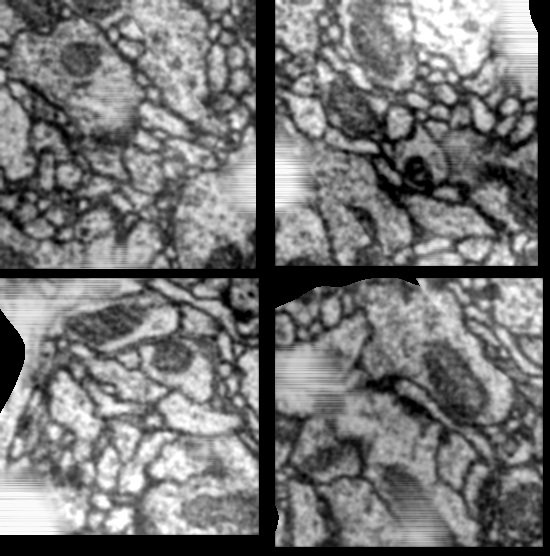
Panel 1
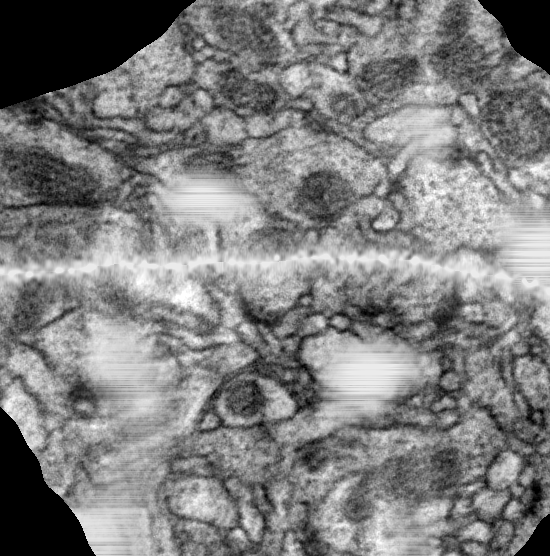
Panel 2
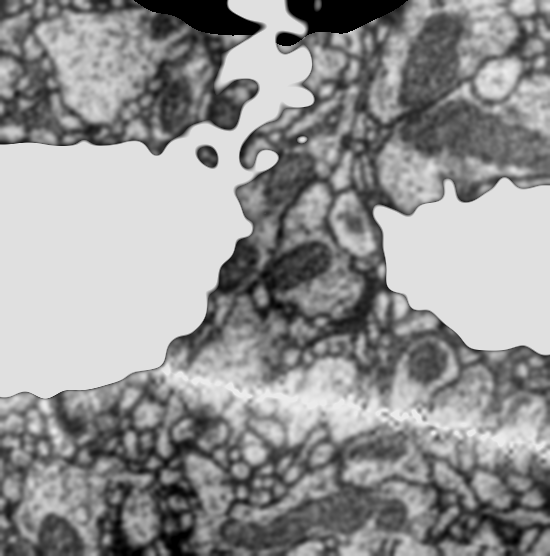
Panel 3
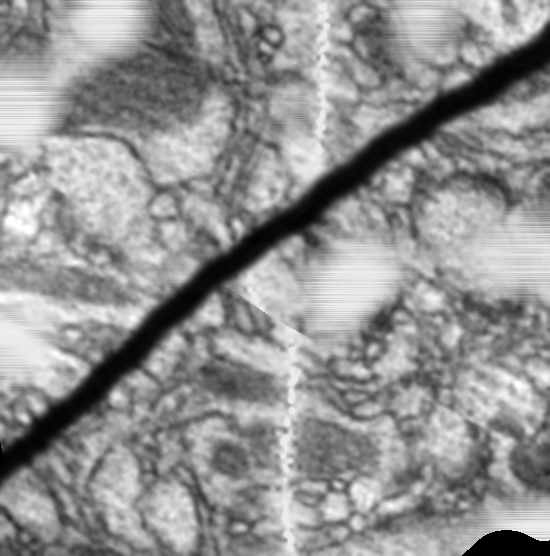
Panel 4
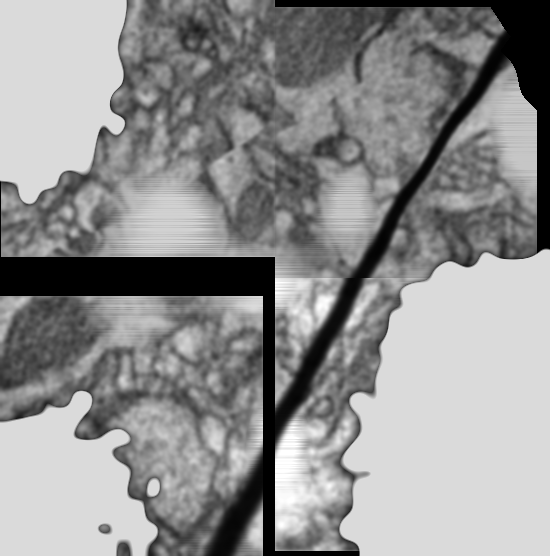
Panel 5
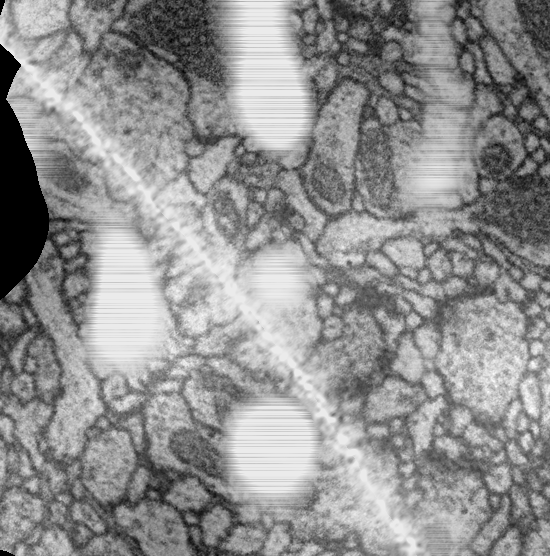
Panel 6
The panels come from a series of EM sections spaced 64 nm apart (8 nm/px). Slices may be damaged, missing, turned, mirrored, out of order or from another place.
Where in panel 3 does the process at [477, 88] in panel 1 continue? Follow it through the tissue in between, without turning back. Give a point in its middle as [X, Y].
[66, 121]

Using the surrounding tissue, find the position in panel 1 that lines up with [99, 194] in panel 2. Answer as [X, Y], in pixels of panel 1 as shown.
[477, 414]

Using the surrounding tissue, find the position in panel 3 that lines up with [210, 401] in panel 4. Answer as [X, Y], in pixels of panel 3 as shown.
[401, 465]

